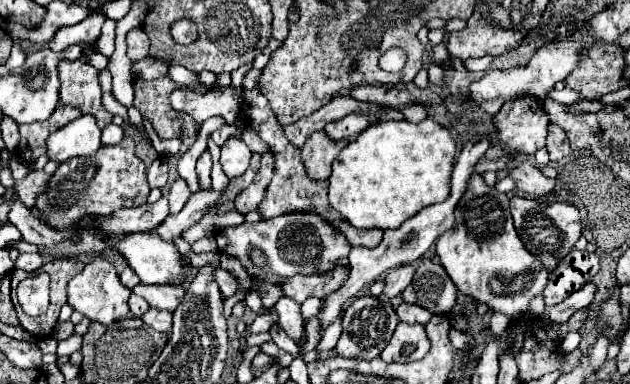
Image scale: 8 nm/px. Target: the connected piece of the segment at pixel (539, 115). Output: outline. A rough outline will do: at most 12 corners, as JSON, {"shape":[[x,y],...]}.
{"shape":[[535,96],[495,116],[503,148],[535,154],[545,146],[549,118]]}

